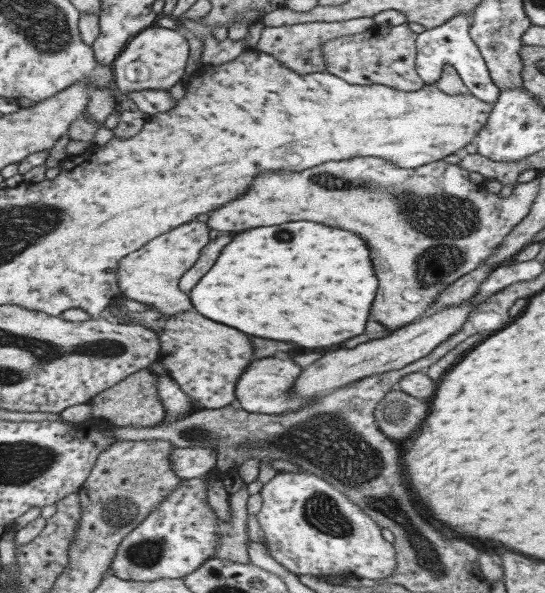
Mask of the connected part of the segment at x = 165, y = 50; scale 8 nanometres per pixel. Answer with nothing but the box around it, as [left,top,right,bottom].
[110,25,189,98]

